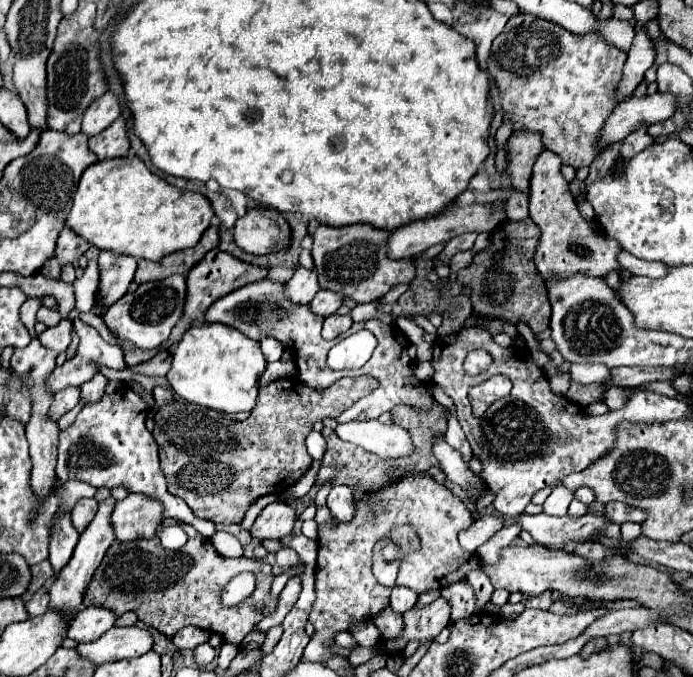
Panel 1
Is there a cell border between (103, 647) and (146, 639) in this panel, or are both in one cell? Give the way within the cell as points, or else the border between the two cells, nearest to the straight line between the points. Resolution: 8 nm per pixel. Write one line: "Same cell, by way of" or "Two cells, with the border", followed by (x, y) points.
Same cell, by way of (124, 642)

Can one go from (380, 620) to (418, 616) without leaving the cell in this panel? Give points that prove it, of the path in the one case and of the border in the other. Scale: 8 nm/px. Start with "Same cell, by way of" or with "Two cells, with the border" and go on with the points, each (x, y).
Two cells, with the border (381, 639), (387, 640), (400, 638), (401, 633), (403, 632), (402, 613)

